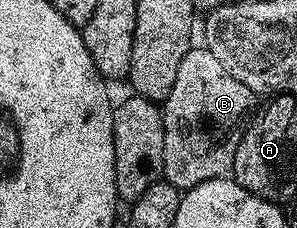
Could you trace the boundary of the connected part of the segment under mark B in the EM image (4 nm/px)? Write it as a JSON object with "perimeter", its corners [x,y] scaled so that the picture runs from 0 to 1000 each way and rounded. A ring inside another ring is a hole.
{"perimeter":[[[650,202],[626,232],[626,250],[613,250],[613,285],[599,285],[599,338],[586,338],[586,373],[545,443],[552,513],[549,798],[603,820],[609,842],[623,842],[653,811],[680,811],[680,794],[758,781],[778,754],[801,618],[815,618],[822,575],[865,482],[862,434],[865,421],[852,399],[828,373],[815,373],[815,355],[801,355],[801,338],[778,329],[761,303],[761,285],[747,268],[734,268],[734,250],[721,250],[721,232],[707,232],[697,202]]]}

